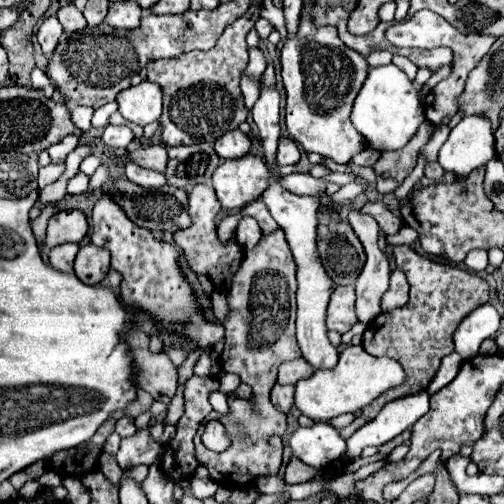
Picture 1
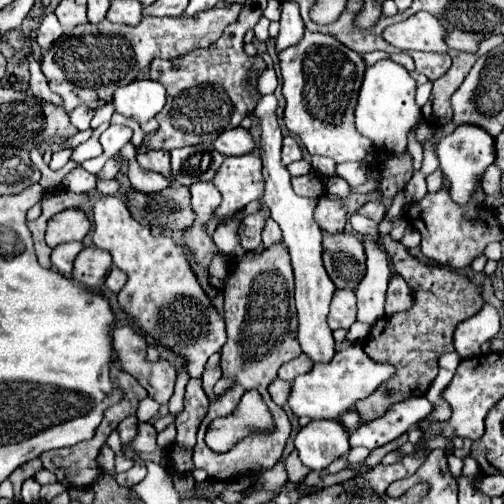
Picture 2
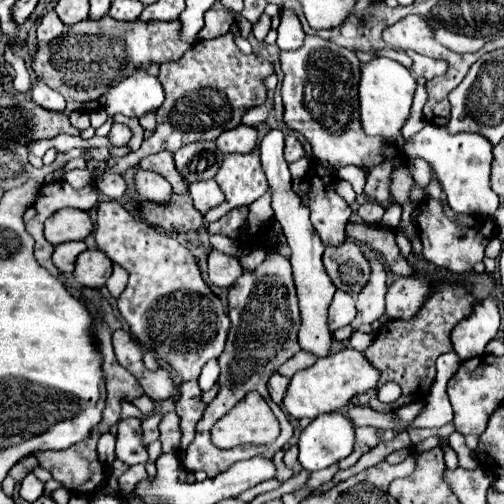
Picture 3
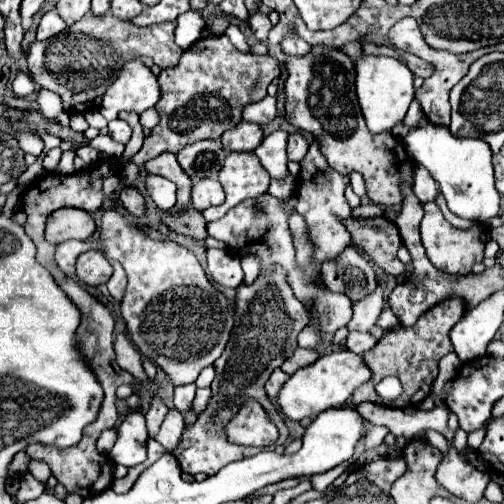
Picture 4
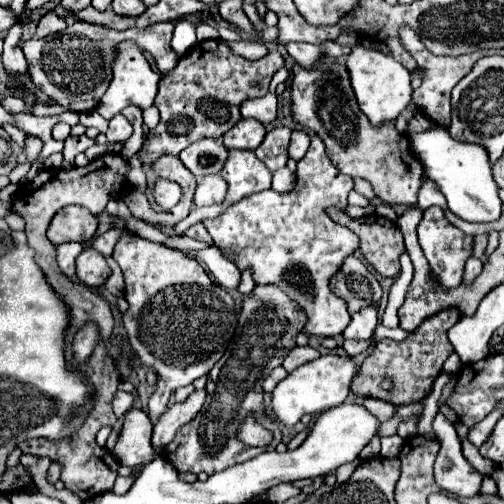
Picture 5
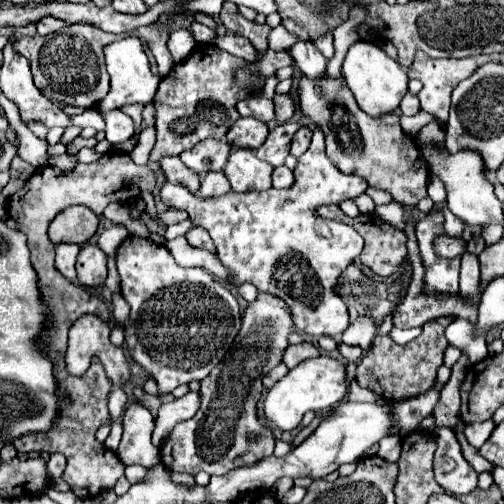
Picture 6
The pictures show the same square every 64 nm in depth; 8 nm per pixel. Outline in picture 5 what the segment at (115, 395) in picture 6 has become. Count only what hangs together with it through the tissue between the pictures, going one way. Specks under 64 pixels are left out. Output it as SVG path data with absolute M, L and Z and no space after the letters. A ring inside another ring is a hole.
M118 390L118 392L116 392L116 396L114 396L114 400L112 400L114 414L116 414L118 418L122 418L122 416L132 408L132 404L134 404L134 402L132 402L132 394Z

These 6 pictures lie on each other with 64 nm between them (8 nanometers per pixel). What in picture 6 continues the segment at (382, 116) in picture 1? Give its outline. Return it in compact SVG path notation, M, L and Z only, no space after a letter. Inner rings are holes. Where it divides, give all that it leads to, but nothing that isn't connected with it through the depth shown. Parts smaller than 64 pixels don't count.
M356 40L348 48L348 54L342 64L342 76L344 76L346 86L352 90L358 106L374 118L398 108L402 96L408 92L408 76L400 68L400 64L388 58L388 54L380 46L368 40Z

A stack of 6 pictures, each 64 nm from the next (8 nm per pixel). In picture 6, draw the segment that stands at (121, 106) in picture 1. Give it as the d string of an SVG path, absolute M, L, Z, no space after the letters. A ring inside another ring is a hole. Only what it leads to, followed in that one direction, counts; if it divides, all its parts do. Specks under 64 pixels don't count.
M128 36L122 40L116 40L108 46L104 46L104 58L106 58L106 70L110 74L110 92L106 98L100 102L100 112L110 110L110 108L120 108L124 104L134 104L134 102L152 102L160 78L150 72L148 56L144 52L144 44L138 36Z

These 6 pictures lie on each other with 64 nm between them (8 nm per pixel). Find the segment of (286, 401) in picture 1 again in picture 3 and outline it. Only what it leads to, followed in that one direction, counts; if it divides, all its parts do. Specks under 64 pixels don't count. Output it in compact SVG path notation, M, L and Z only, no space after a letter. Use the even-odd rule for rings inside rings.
M274 372L272 376L270 376L270 380L268 380L268 392L270 392L270 398L276 402L276 404L280 404L282 402L282 398L284 398L284 392L286 392L286 388L288 388L288 378L286 376L282 376L280 372Z

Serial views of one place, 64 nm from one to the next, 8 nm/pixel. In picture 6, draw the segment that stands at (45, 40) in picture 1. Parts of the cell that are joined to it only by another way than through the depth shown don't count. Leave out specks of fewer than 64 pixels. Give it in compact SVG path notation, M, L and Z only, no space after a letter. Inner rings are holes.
M46 16L46 18L42 18L42 20L38 22L38 34L40 34L40 36L46 36L46 34L52 34L52 32L64 28L64 26L66 26L64 20L58 20L58 18Z

